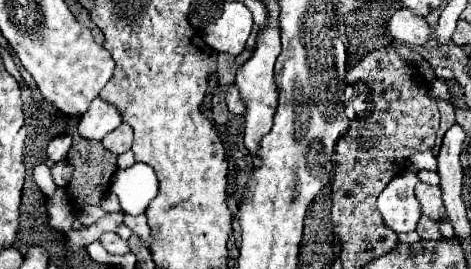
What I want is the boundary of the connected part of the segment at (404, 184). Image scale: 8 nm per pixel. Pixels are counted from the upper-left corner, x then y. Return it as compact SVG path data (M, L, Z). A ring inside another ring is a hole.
M406 170L398 174L378 196L378 210L382 214L382 220L396 234L414 230L418 218L422 216L420 204L414 196L416 184L418 176Z

